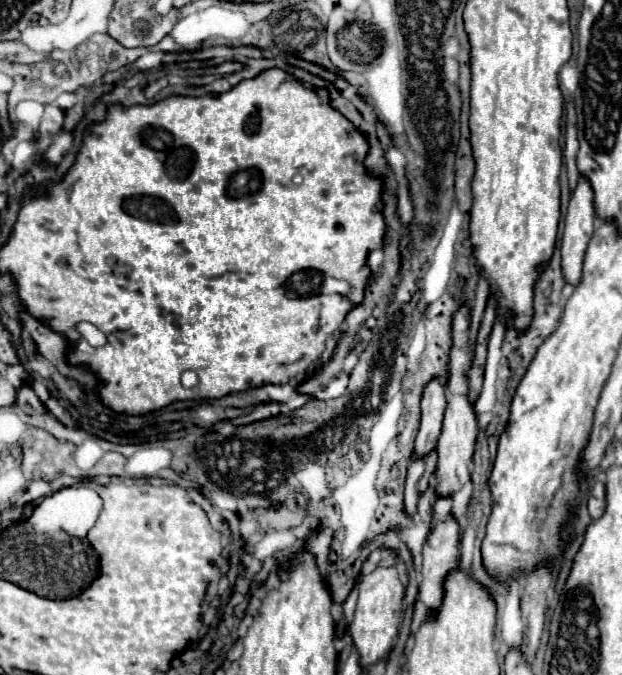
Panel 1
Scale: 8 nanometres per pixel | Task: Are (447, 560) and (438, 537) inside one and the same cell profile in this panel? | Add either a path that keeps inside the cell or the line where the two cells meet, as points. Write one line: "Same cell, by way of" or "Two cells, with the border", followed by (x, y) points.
Same cell, by way of (447, 546)

